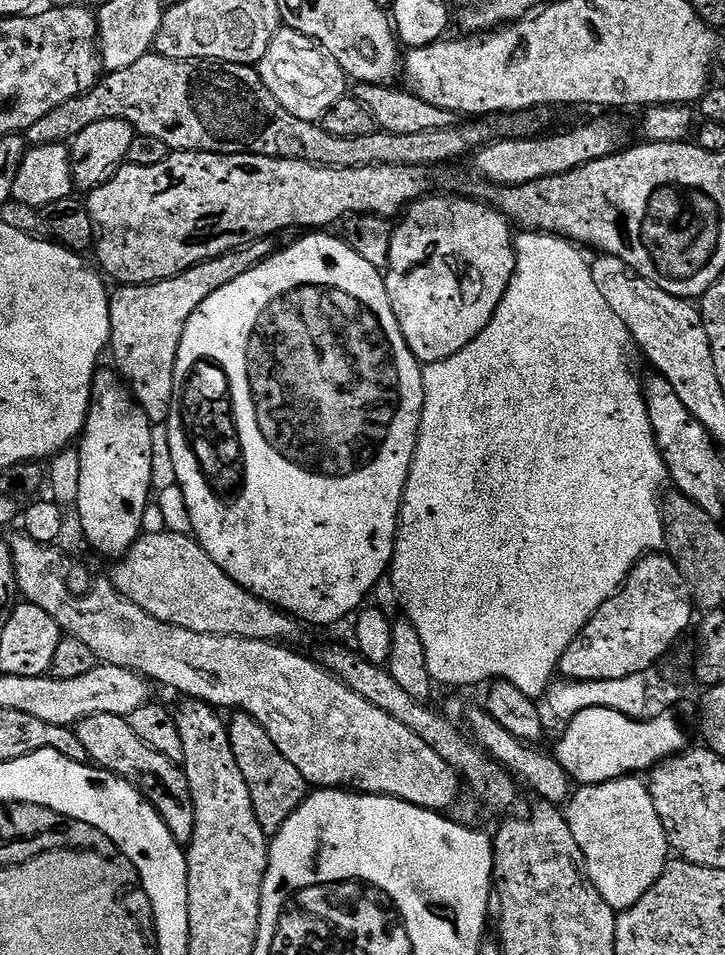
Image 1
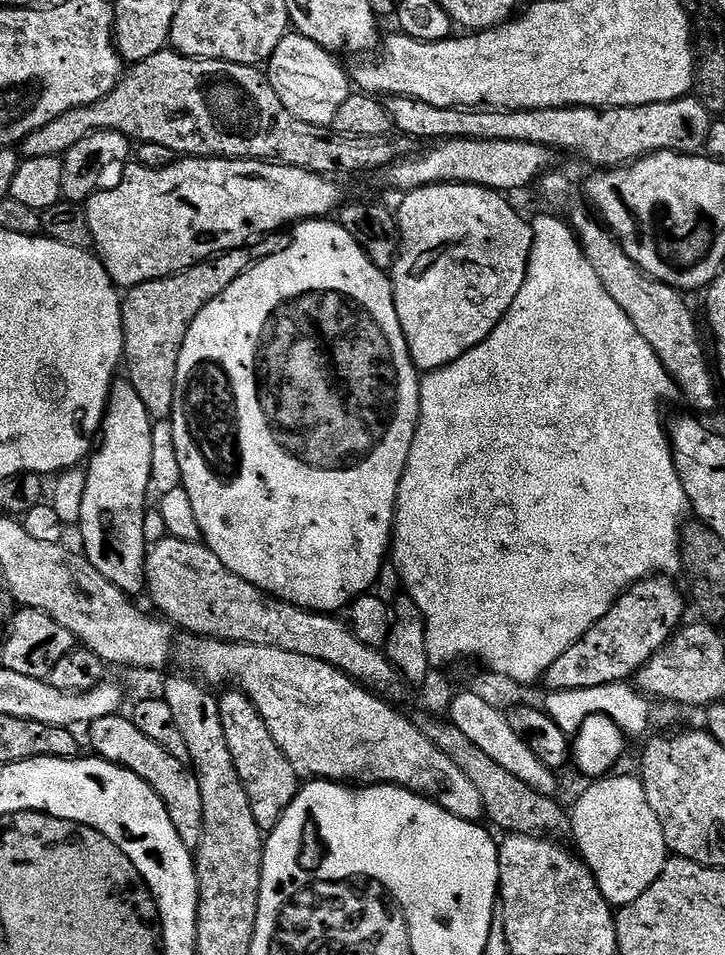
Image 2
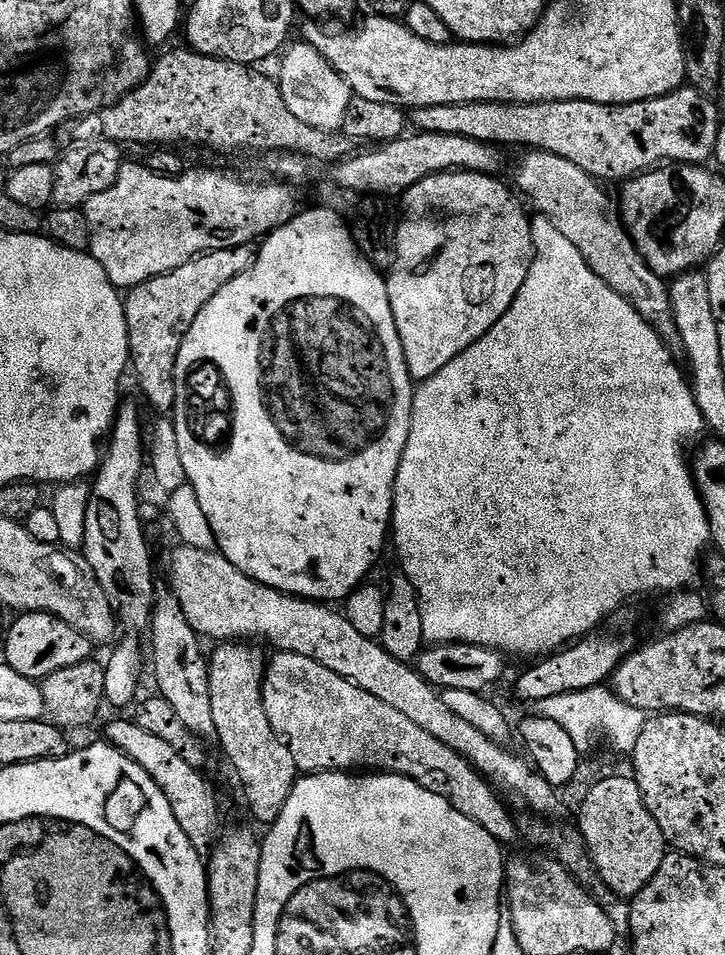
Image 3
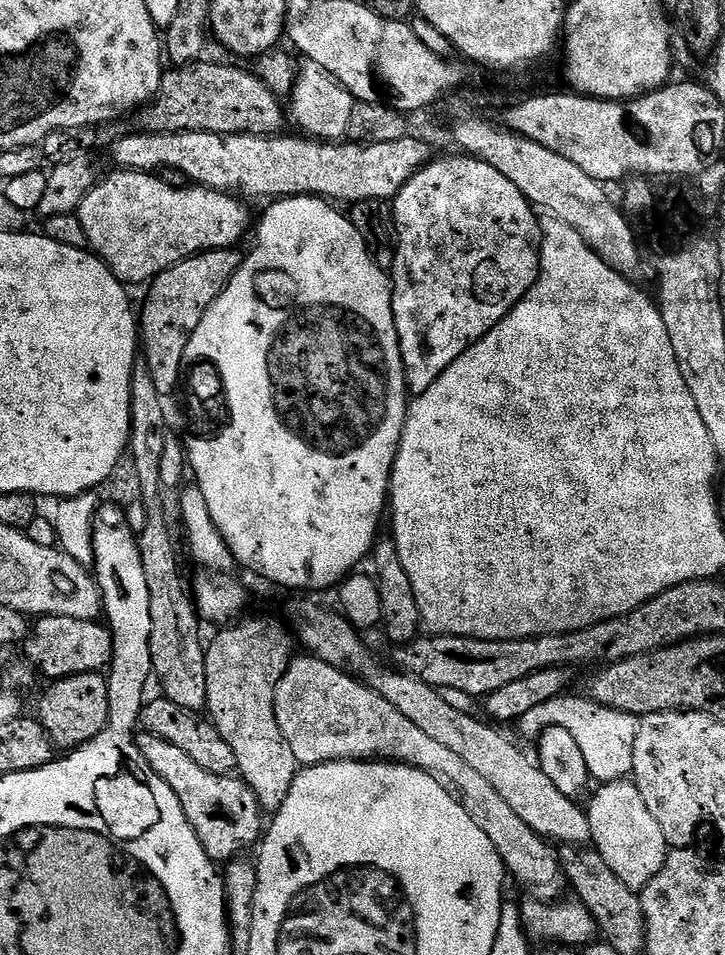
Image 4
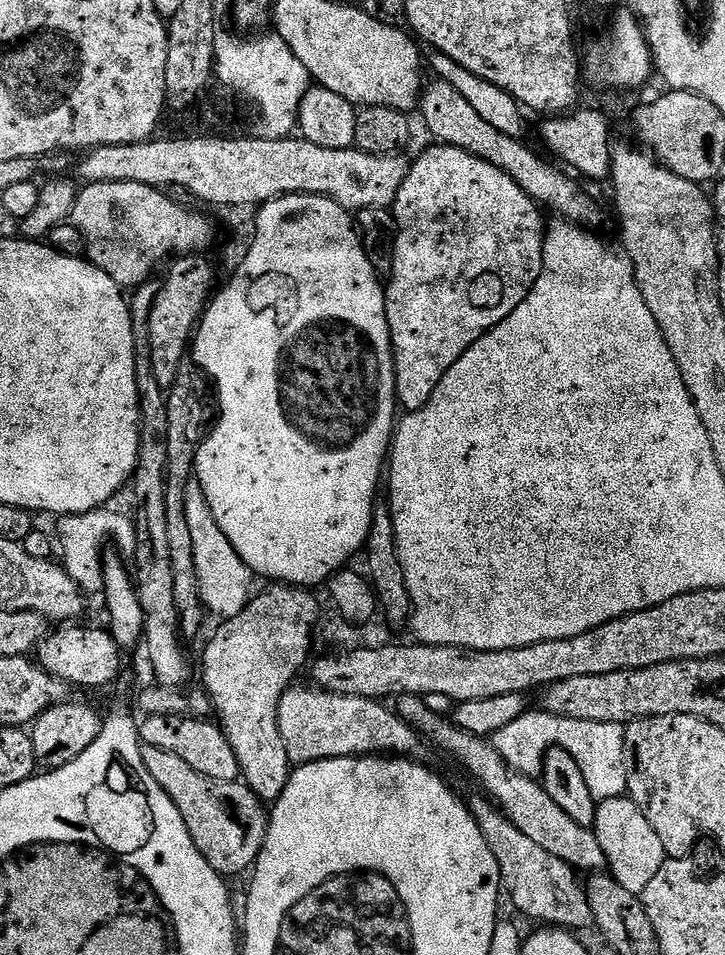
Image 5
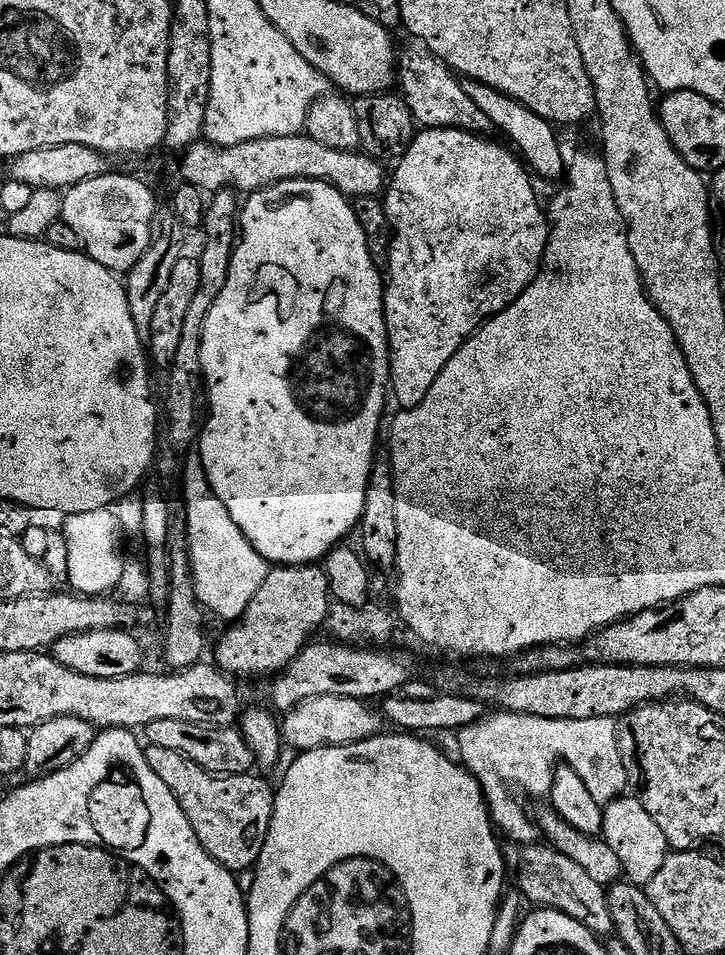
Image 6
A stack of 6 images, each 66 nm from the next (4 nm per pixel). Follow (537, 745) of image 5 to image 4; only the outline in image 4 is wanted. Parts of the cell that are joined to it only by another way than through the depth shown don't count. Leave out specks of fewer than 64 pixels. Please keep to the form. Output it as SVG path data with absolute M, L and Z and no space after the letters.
M565 694L559 700L534 706L534 710L530 710L519 720L518 728L532 738L539 737L545 728L565 728L578 742L582 758L586 758L589 777L593 781L611 782L625 779L631 773L634 762L637 717L584 700L575 700L571 694Z

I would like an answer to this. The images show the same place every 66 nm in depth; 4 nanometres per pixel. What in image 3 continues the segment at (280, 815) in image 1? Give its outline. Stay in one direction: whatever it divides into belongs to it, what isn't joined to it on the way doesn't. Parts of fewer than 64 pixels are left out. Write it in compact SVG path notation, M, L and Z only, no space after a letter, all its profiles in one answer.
M224 642L216 653L211 653L208 660L208 677L210 678L210 703L214 714L215 739L220 740L220 748L226 759L232 763L240 784L244 787L244 796L248 799L248 808L252 816L263 826L271 826L282 814L282 806L286 806L286 798L290 798L292 787L298 779L298 769L294 762L294 754L281 740L280 735L270 726L270 718L266 718L264 705L264 673L266 671L265 649L252 642Z

